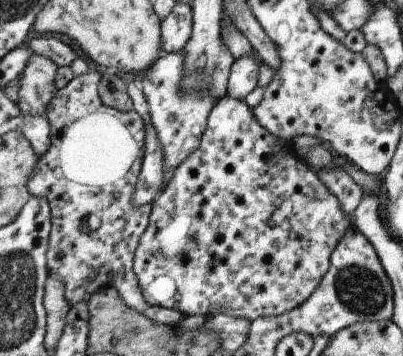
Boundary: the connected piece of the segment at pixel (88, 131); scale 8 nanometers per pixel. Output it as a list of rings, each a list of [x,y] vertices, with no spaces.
[[[97,71],[75,76],[65,88],[54,93],[47,112],[44,113],[50,124],[50,145],[46,152],[38,157],[35,168],[28,176],[27,189],[30,196],[43,197],[49,201],[51,228],[46,252],[48,273],[63,281],[70,306],[89,303],[97,291],[114,288],[128,307],[145,315],[149,320],[169,326],[178,325],[183,319],[182,313],[162,306],[151,306],[142,297],[142,290],[132,269],[134,254],[152,211],[151,204],[133,204],[134,190],[144,157],[144,124],[134,110],[119,112],[101,104],[98,97],[101,77]]]

